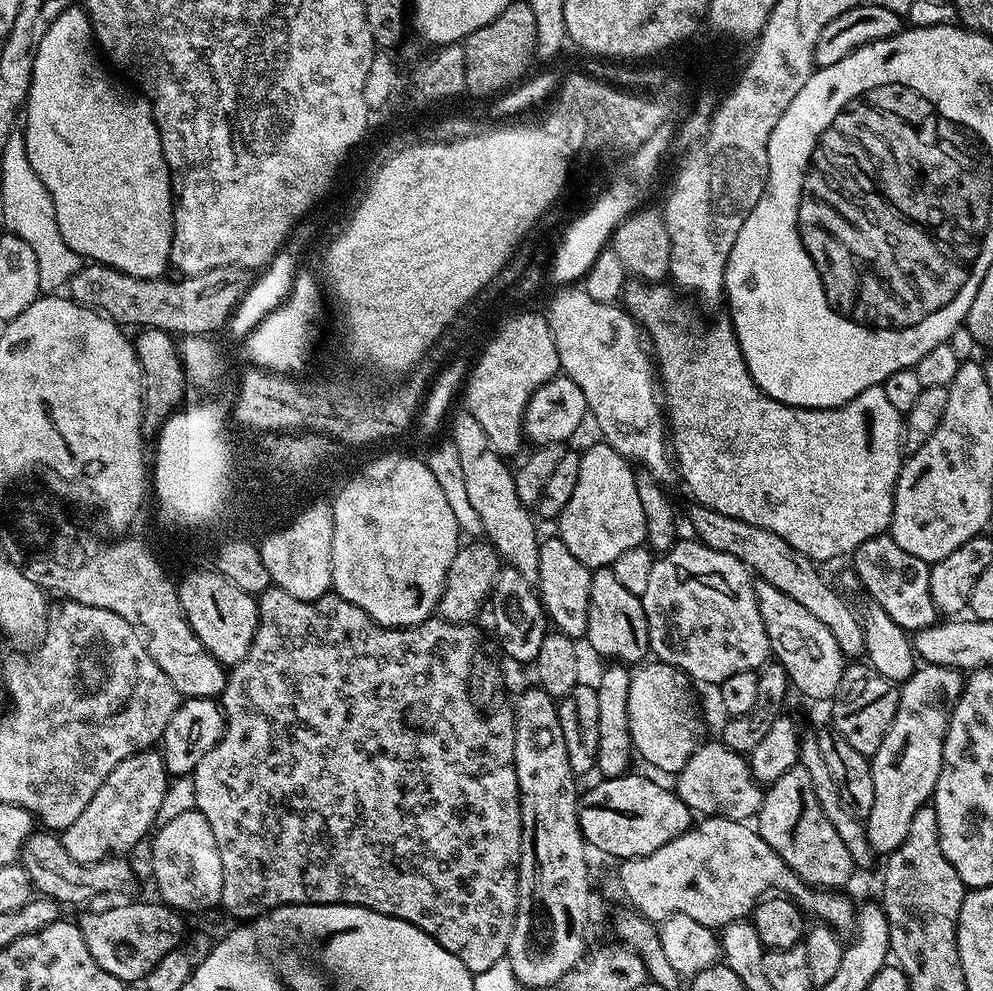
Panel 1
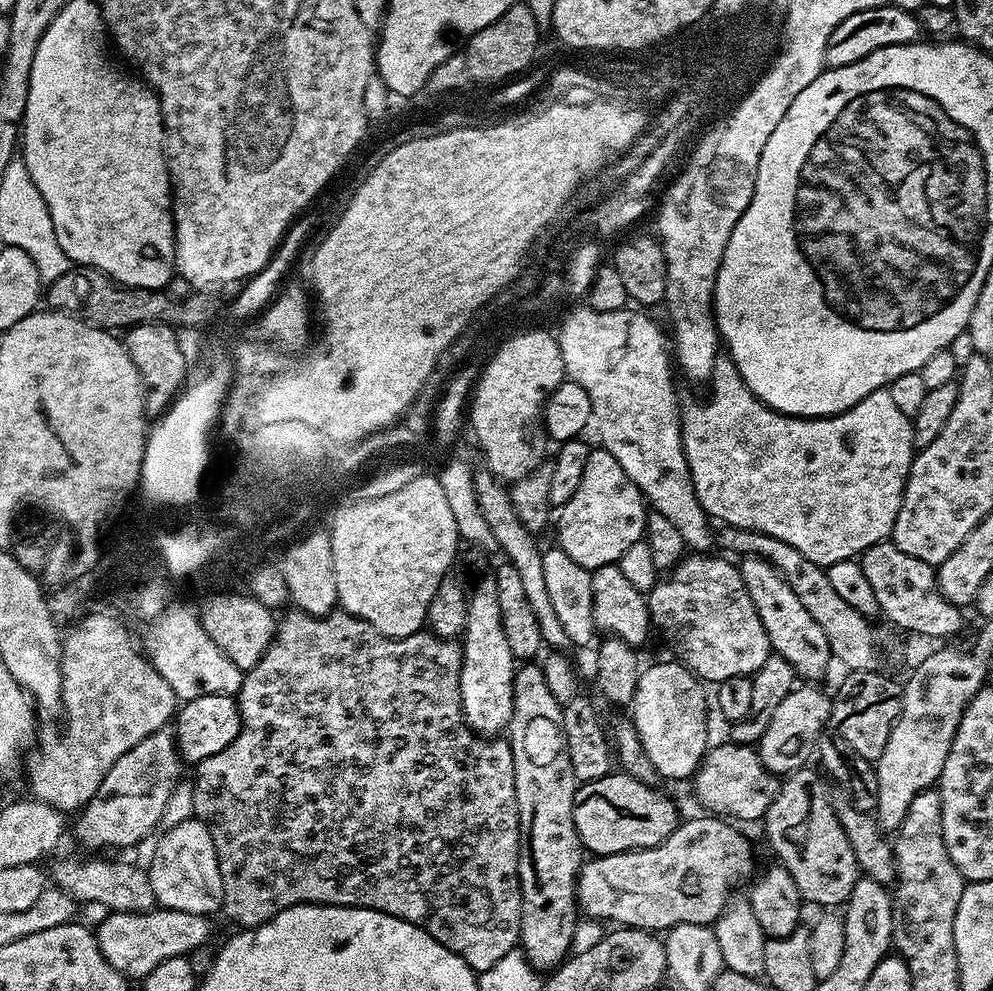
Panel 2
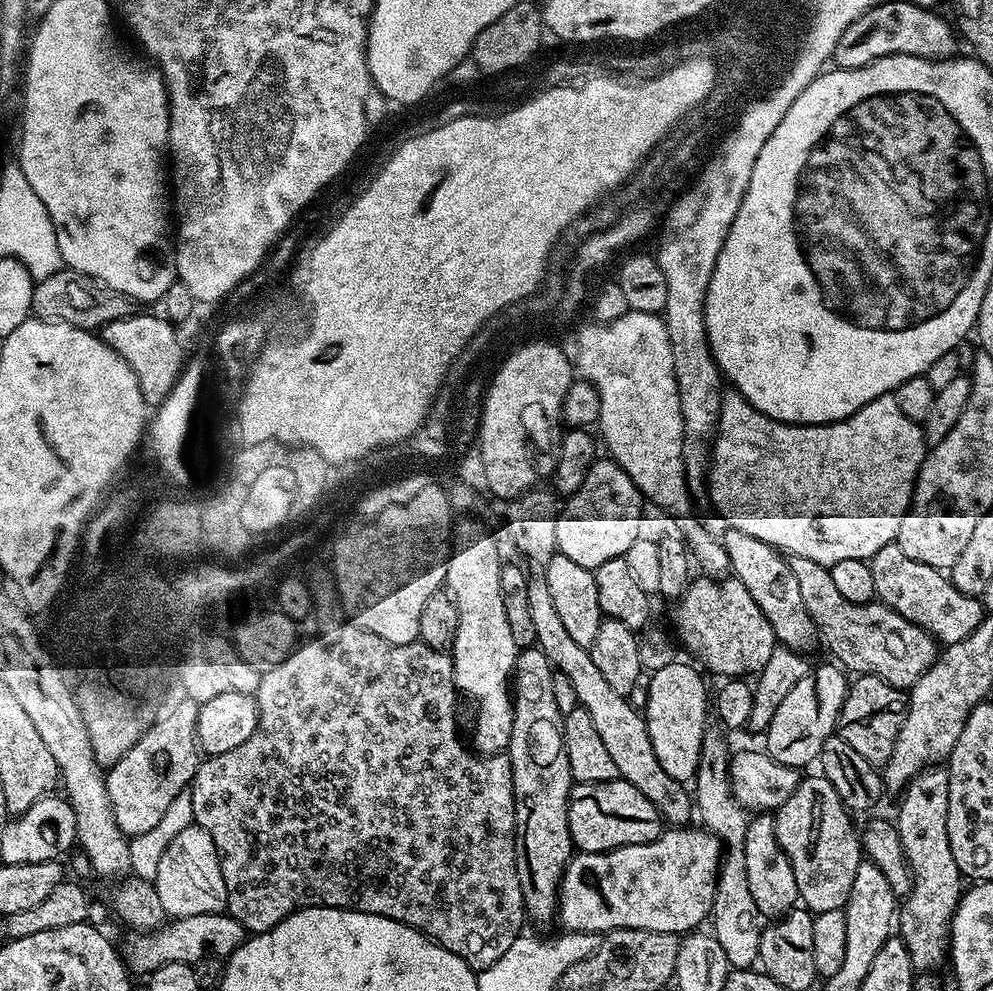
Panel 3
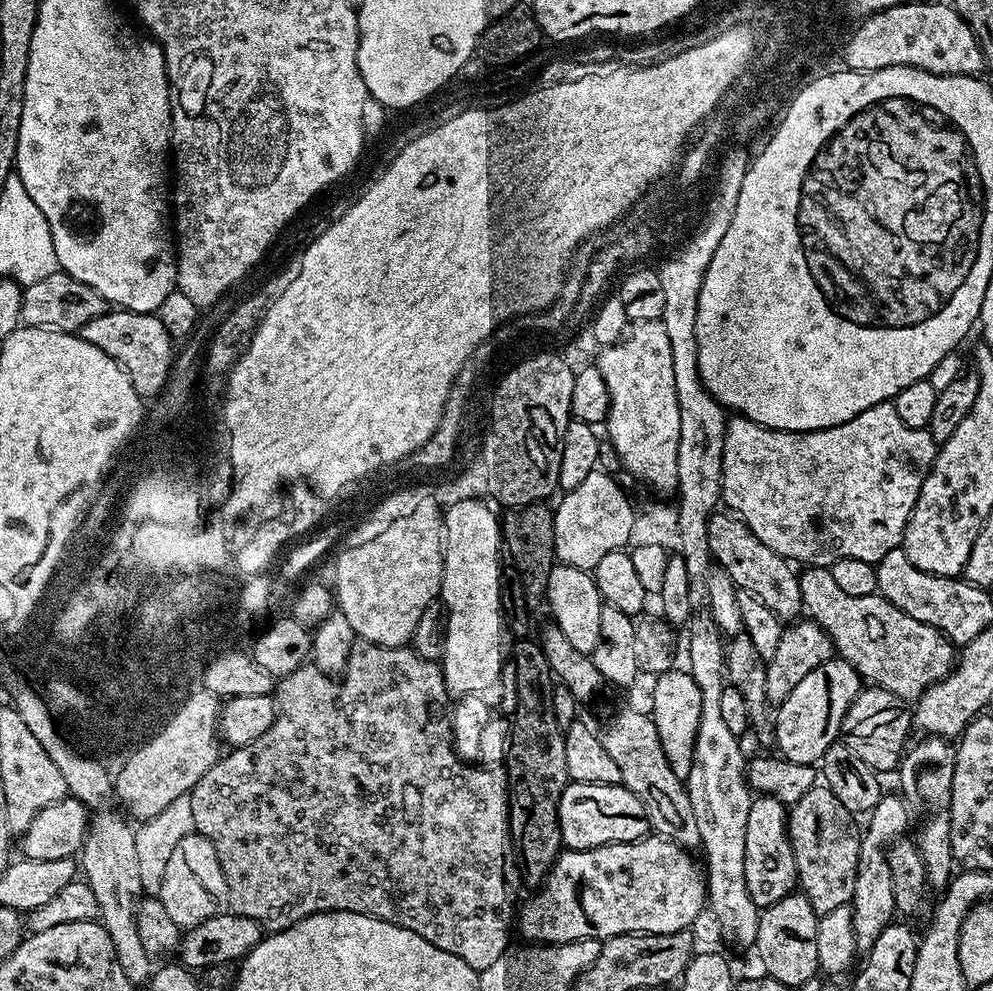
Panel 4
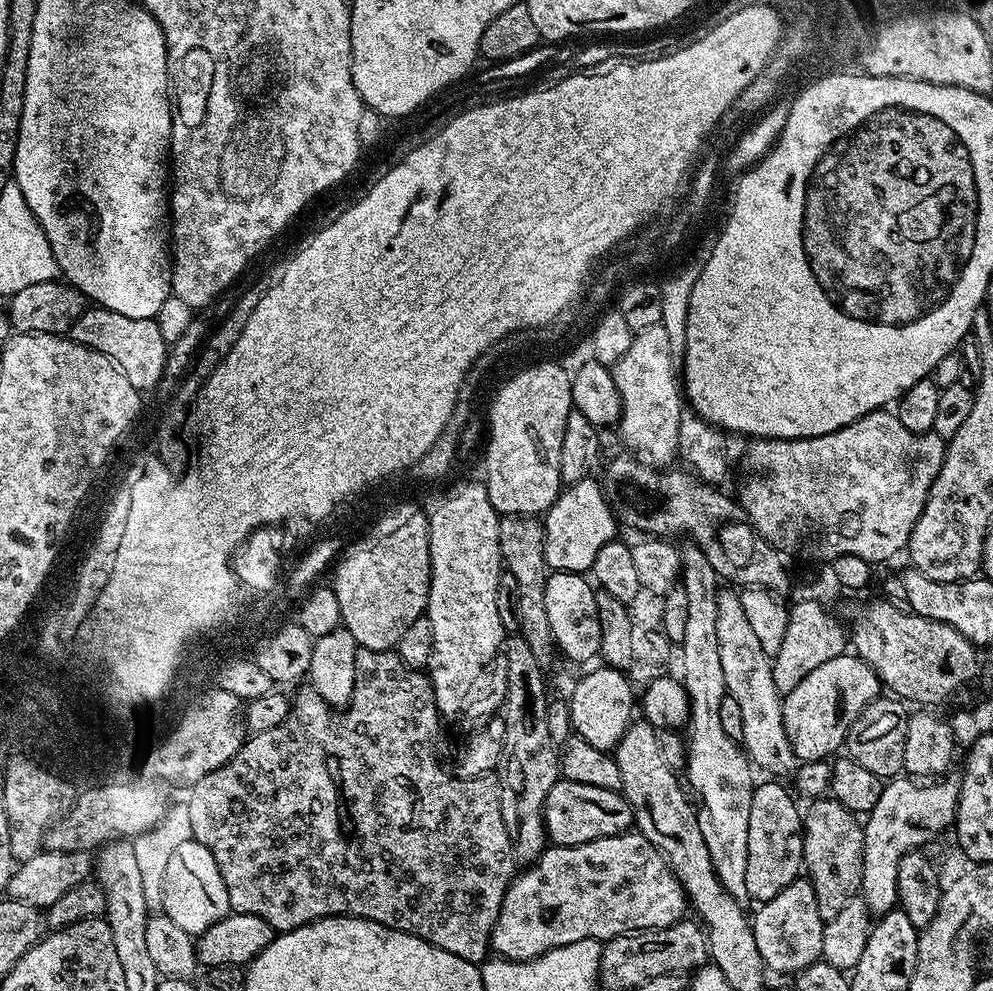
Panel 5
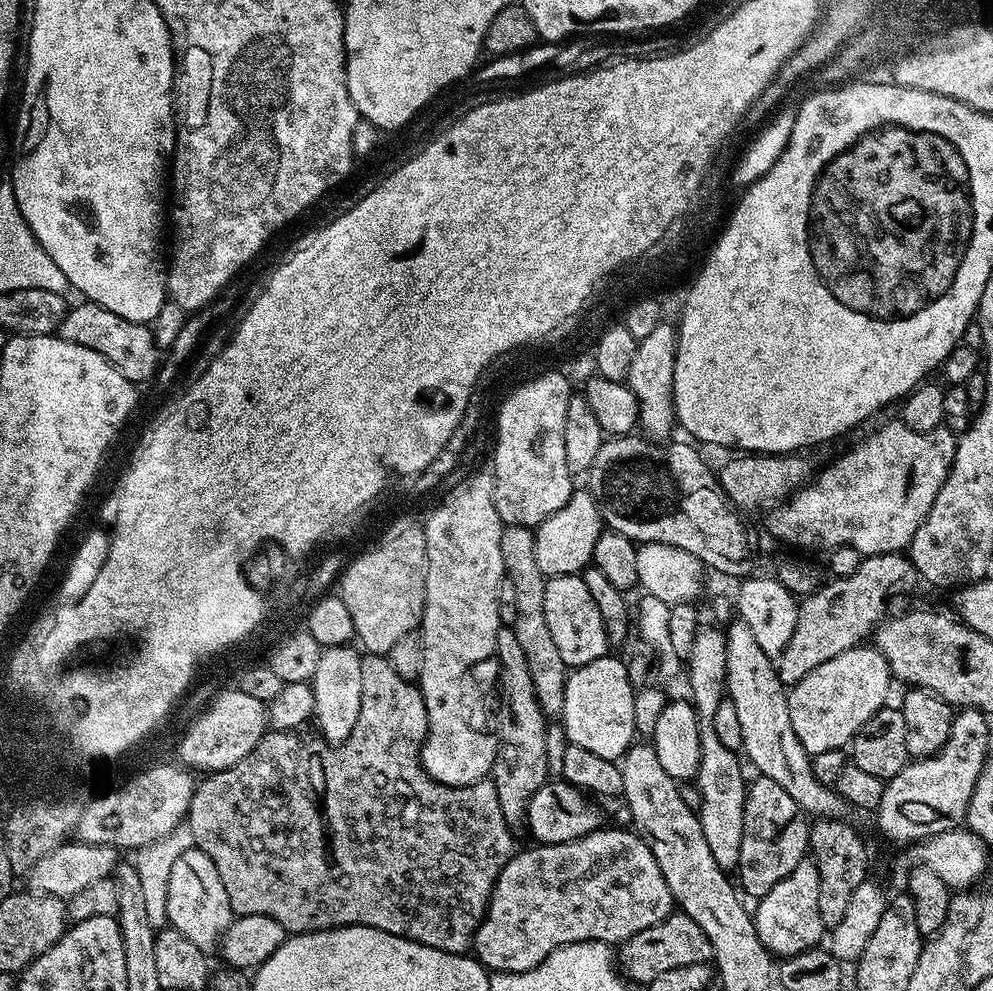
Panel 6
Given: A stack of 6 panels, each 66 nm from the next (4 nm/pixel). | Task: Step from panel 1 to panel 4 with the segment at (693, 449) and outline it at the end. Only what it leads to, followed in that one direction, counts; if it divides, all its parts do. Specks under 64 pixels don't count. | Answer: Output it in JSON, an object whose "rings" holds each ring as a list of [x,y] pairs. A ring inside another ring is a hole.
{"rings":[[[890,402],[875,404],[866,410],[862,410],[862,414],[858,414],[838,426],[830,426],[829,428],[814,430],[813,432],[774,430],[773,428],[762,426],[750,418],[736,414],[728,421],[728,436],[724,439],[720,498],[723,507],[729,513],[739,516],[744,521],[744,525],[757,538],[762,542],[766,542],[766,546],[770,546],[770,550],[774,550],[789,562],[795,562],[800,566],[826,568],[831,566],[835,560],[841,560],[849,556],[850,558],[858,558],[867,564],[876,565],[890,550],[903,545],[904,531],[908,525],[908,519],[914,510],[914,502],[918,502],[918,494],[922,490],[922,482],[932,468],[937,447],[935,438],[929,434],[927,428],[906,426],[906,422],[902,422],[902,418],[898,418],[898,410],[894,410],[894,406]]]}

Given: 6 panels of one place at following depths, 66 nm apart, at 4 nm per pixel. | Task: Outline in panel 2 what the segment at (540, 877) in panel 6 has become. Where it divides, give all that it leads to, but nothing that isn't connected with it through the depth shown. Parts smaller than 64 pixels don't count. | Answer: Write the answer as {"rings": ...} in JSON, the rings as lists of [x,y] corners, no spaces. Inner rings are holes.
{"rings":[[[711,814],[699,815],[685,824],[684,821],[677,823],[670,838],[653,848],[639,848],[609,856],[593,855],[588,858],[592,860],[585,859],[576,878],[579,911],[597,922],[613,920],[613,925],[625,928],[669,930],[682,923],[715,925],[716,919],[730,903],[732,888],[738,887],[744,879],[747,881],[757,871],[756,860],[752,857],[751,842],[736,829],[739,827],[735,823]]]}

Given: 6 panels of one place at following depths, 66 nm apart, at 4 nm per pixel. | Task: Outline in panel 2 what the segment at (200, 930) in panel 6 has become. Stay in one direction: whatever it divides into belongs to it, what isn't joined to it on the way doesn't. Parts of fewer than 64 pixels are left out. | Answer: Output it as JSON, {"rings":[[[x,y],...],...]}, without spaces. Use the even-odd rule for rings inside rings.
{"rings":[[[187,820],[174,826],[174,830],[163,833],[158,850],[154,852],[154,862],[147,865],[146,869],[159,907],[206,917],[223,909],[222,874],[218,870],[214,838],[200,820]]]}

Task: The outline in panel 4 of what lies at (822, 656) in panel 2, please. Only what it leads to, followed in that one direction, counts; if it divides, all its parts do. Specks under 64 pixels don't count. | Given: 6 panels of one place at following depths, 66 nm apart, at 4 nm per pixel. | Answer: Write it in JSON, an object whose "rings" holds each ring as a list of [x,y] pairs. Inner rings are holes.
{"rings":[[[735,514],[713,515],[708,521],[708,541],[712,551],[712,559],[719,567],[730,574],[737,589],[751,592],[781,621],[792,622],[804,612],[804,595],[800,589],[800,578],[797,569],[785,560],[766,542],[762,542],[744,521]],[[793,568],[793,569],[792,569]]]}

